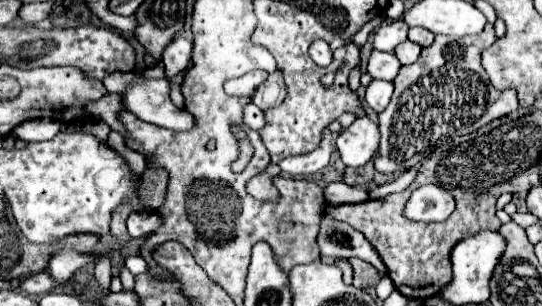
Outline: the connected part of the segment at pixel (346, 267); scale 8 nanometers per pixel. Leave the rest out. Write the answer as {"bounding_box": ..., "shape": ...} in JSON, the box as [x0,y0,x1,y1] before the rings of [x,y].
{"bounding_box":[322,258,352,284],"shape":[[[322,258],[322,260],[328,262],[328,264],[338,266],[338,268],[344,272],[344,282],[350,284],[350,280],[352,280],[352,266],[348,264],[348,260],[336,260],[336,258]]]}

